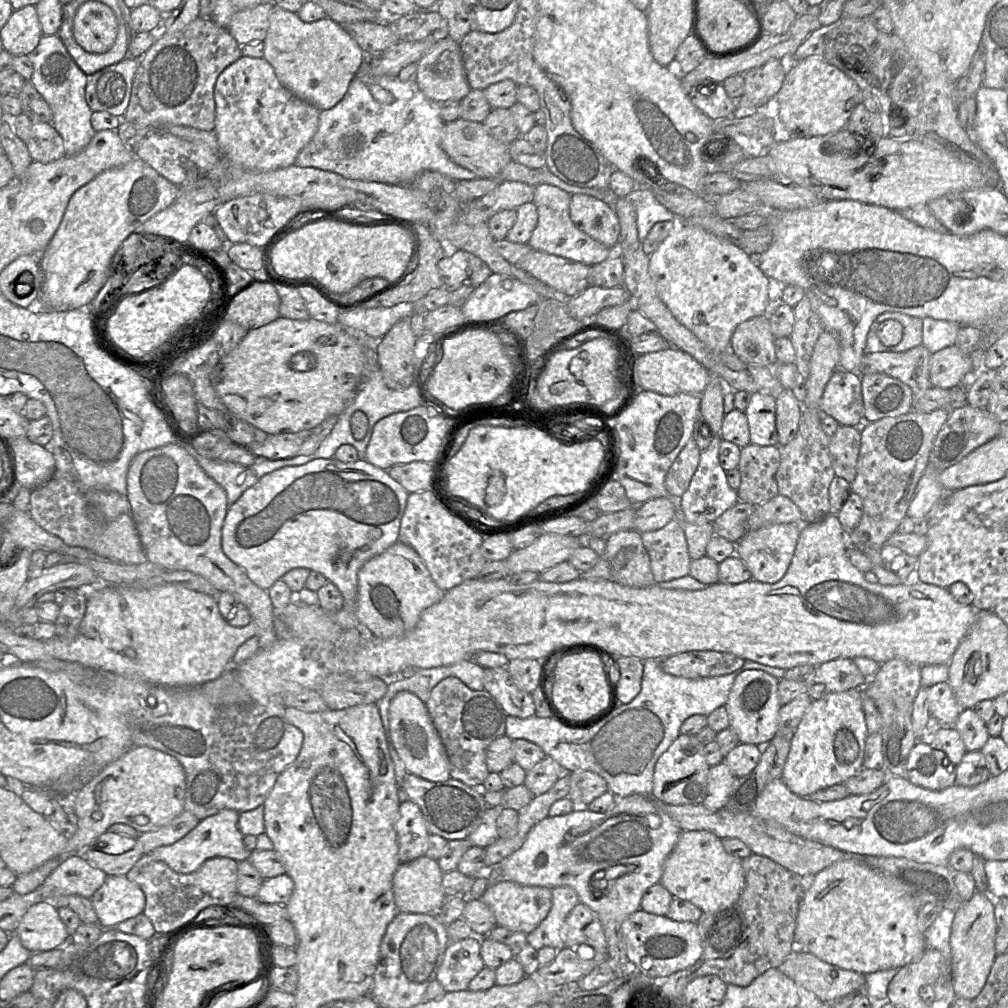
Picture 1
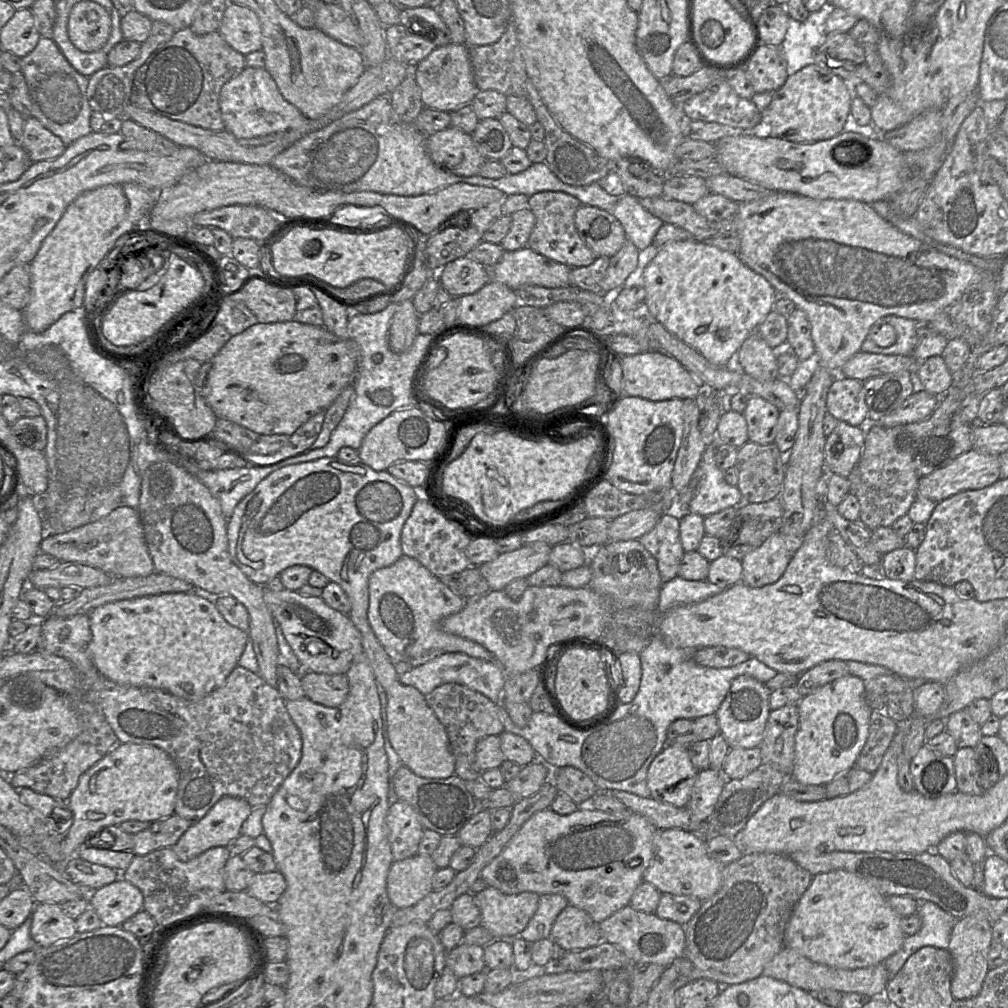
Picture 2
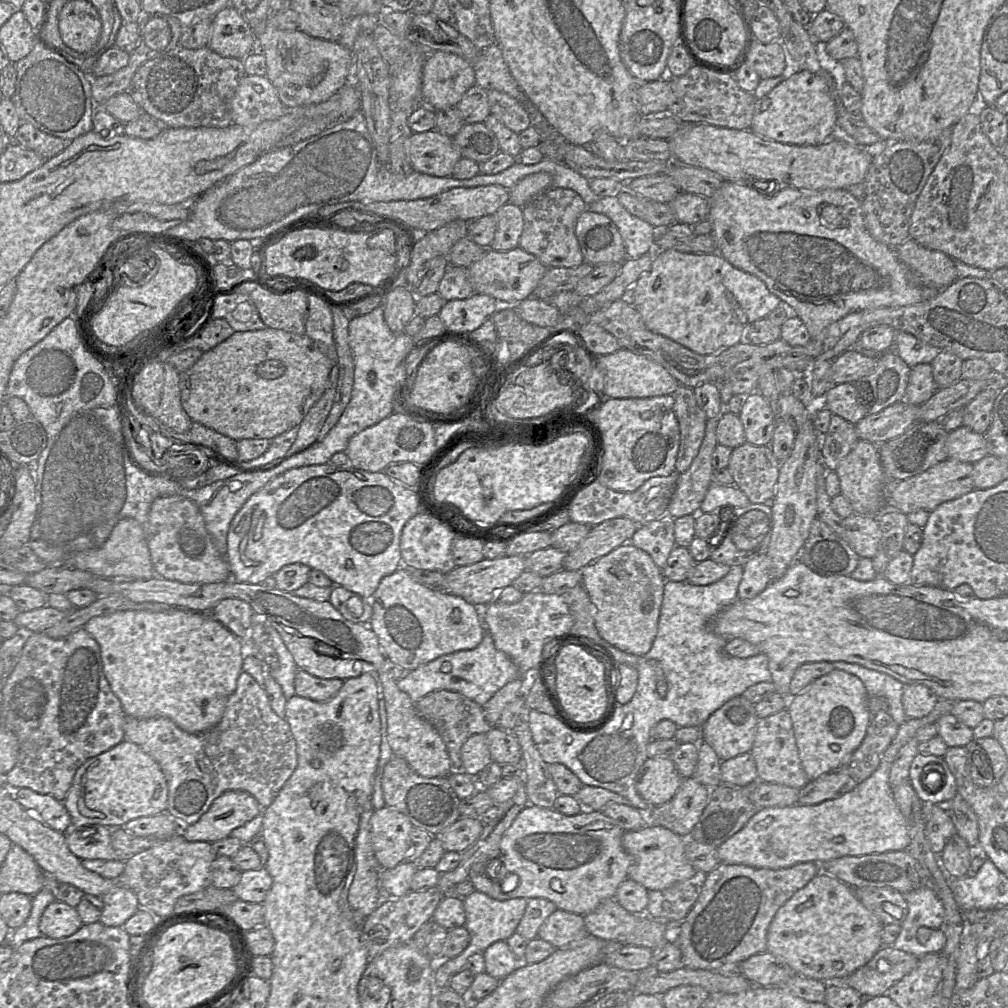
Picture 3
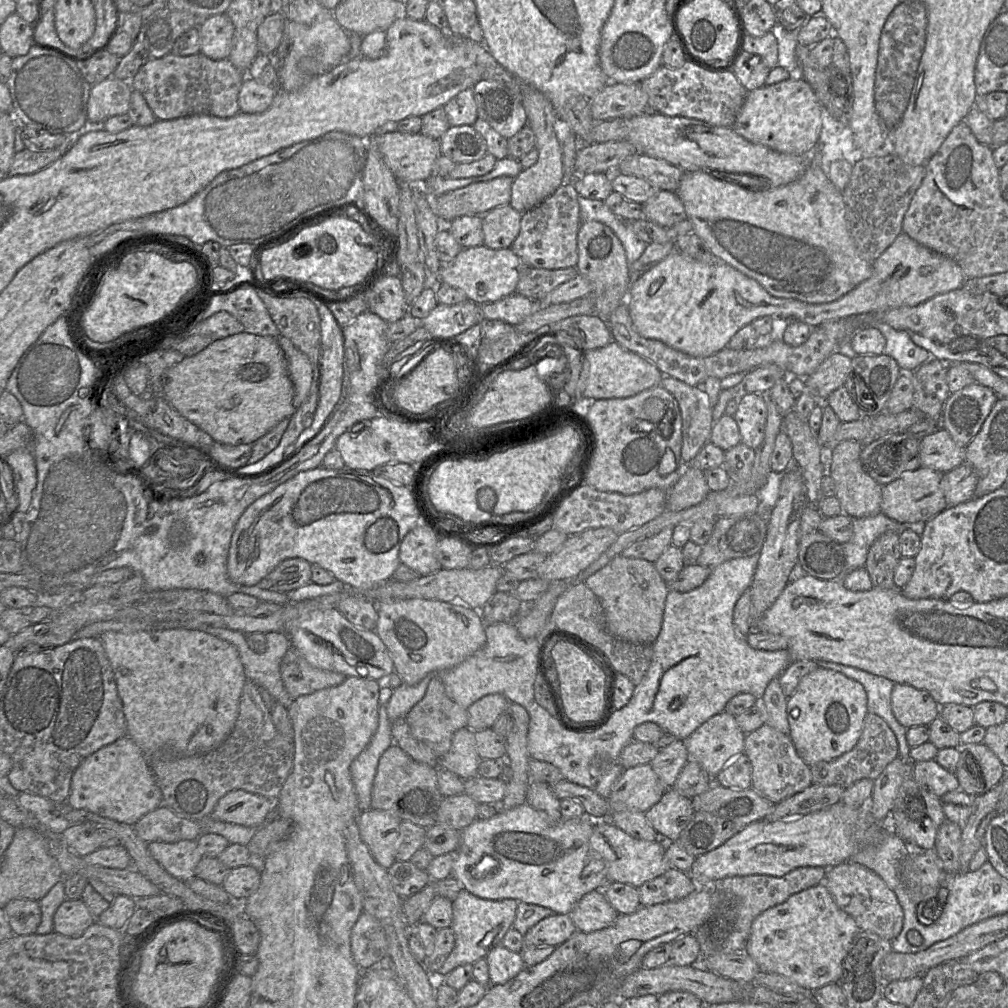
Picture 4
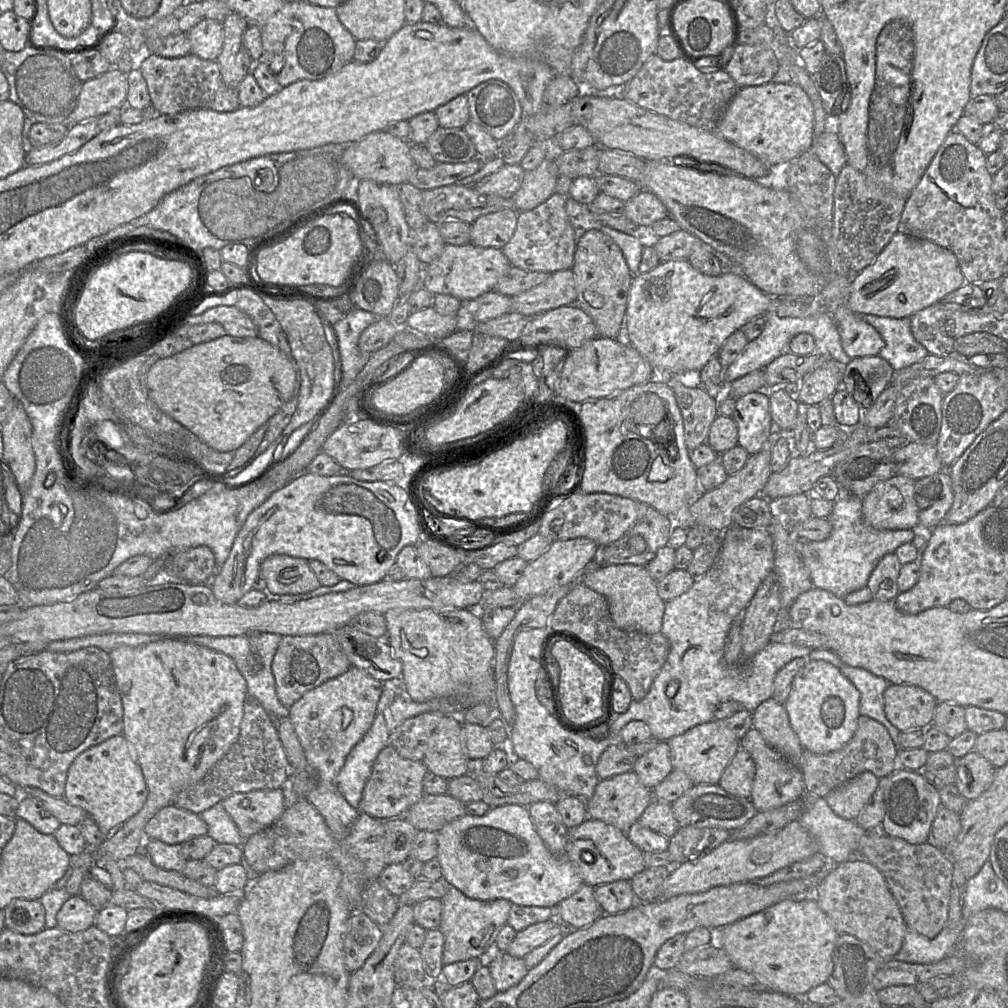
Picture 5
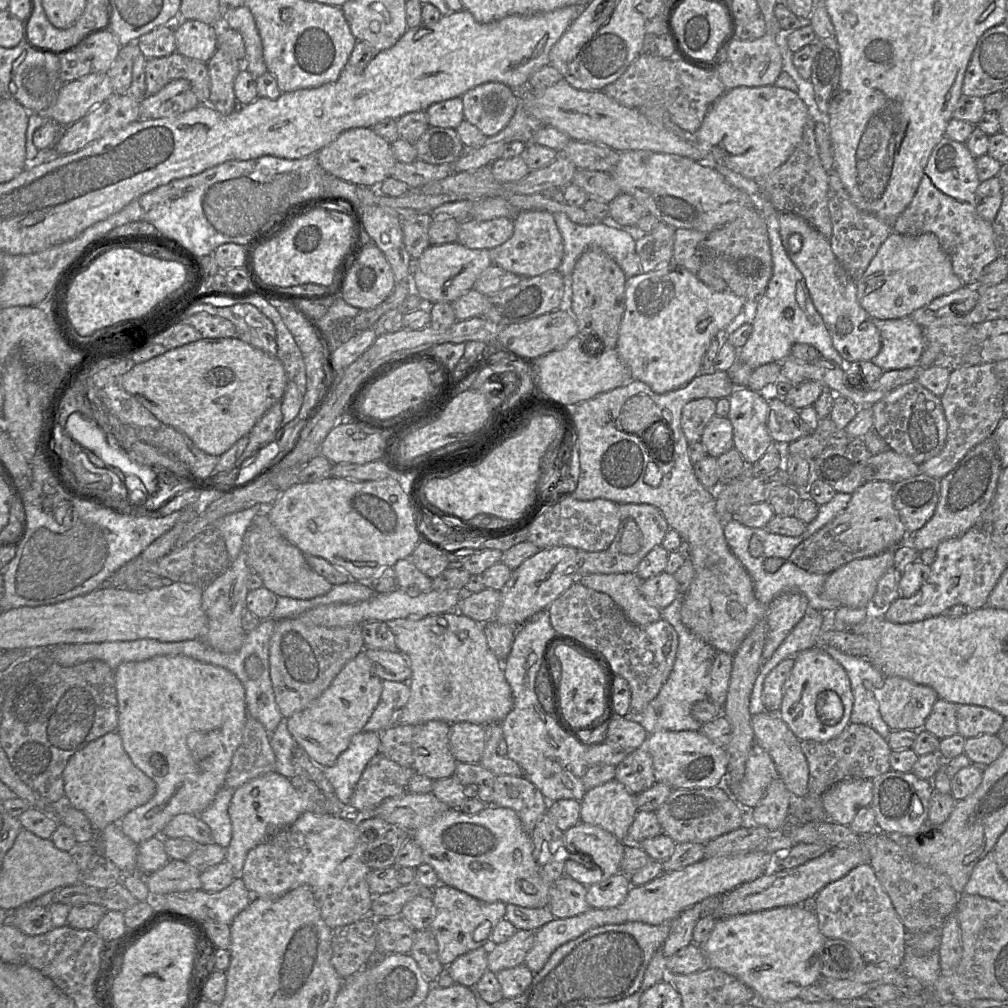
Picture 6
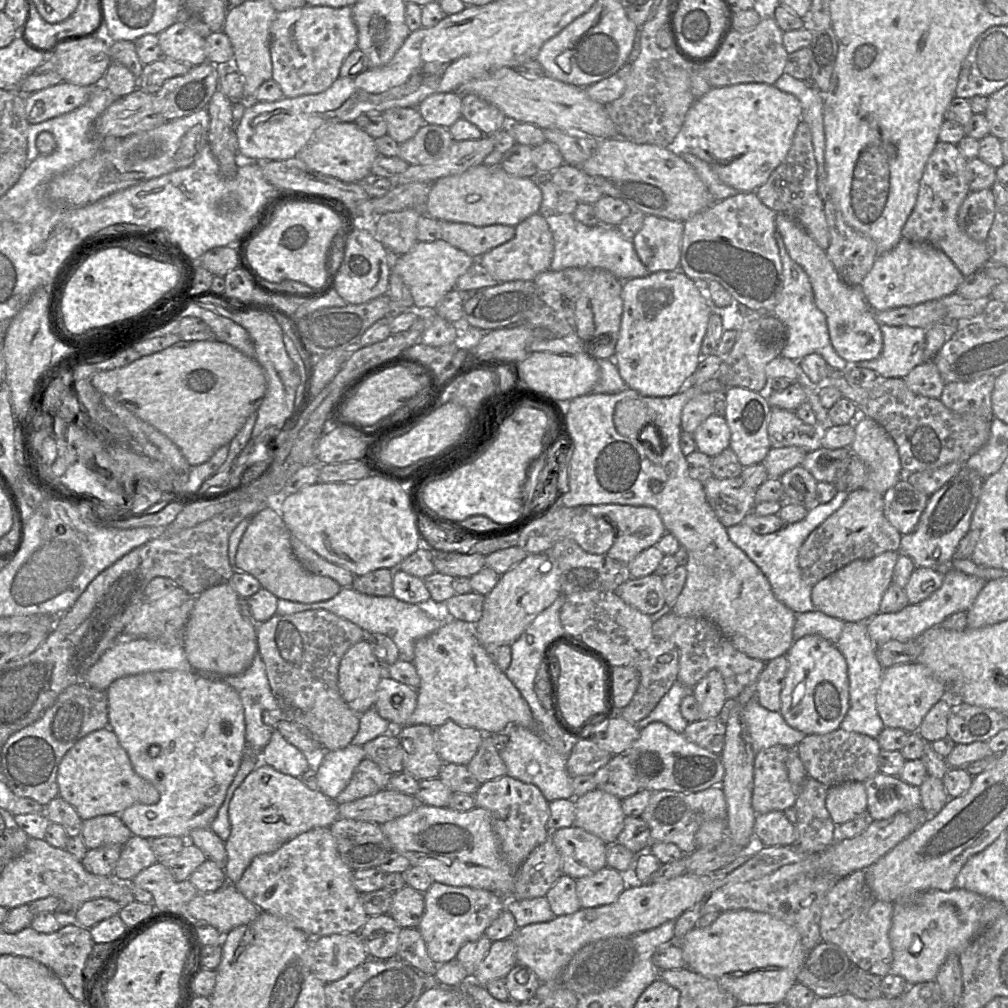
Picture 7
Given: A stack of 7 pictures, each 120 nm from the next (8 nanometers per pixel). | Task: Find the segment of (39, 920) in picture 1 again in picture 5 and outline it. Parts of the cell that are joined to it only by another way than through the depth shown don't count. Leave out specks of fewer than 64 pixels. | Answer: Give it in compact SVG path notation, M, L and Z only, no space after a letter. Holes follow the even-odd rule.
M79 894L72 895L57 914L57 927L69 932L80 932L95 925L98 911Z

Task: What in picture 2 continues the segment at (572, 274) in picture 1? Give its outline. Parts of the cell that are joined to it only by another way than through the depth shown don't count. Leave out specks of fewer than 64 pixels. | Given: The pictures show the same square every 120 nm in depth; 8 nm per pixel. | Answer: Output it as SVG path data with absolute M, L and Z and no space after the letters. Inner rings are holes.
M529 247L504 251L490 269L490 280L502 283L517 291L522 286L557 288L569 286L572 268L553 261Z

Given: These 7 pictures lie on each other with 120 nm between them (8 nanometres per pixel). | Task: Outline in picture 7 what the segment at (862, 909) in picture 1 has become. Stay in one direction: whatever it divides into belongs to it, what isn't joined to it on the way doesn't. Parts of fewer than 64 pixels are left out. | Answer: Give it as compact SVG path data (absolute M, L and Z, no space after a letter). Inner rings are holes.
M731 910L721 912L719 917L710 926L705 928L695 927L690 930L678 944L682 948L683 957L686 963L686 968L693 970L694 972L701 974L707 978L713 979L727 992L732 994L739 1002L739 1004L768 1004L768 1003L780 1003L783 1002L789 989L797 983L797 976L800 970L805 967L808 951L804 948L799 932L786 922L772 916L768 913L756 912L752 910Z

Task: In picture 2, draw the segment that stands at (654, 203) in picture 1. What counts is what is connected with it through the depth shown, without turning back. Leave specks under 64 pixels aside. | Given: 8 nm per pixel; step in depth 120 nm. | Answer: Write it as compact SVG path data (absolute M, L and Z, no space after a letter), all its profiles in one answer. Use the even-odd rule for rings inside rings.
M627 193L619 197L612 214L622 224L626 239L639 251L644 251L651 245L657 231L665 224L648 212L637 197Z

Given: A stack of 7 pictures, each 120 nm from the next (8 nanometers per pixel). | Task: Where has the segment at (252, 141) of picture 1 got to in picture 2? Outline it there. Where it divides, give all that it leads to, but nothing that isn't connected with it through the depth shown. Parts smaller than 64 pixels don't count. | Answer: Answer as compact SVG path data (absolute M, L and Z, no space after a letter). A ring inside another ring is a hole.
M246 66L238 75L226 82L220 91L219 106L225 129L239 139L299 128L307 120L297 107L283 97L265 68Z

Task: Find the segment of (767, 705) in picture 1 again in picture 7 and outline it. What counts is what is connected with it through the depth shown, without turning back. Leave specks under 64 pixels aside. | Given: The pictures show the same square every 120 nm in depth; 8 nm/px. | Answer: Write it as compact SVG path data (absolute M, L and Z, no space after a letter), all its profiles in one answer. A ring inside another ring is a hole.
M652 722L640 730L639 738L627 750L626 755L635 772L641 789L692 793L713 786L721 786L725 769L720 755L689 741L662 722Z

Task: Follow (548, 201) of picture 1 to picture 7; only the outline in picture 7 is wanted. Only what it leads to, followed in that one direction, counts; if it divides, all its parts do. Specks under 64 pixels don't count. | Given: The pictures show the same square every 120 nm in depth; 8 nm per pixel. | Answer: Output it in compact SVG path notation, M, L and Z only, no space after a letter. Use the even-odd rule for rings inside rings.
M538 212L515 226L515 236L484 253L478 260L498 282L532 280L541 272L550 269L554 255L554 239L546 217Z

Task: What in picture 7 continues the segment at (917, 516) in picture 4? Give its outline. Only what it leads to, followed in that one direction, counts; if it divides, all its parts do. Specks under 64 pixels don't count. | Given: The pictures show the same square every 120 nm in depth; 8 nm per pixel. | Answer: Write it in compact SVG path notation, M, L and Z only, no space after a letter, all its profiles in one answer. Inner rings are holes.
M856 489L841 507L813 530L799 549L798 565L803 580L814 586L820 580L857 559L870 559L885 551L898 551L902 534L884 515L883 495Z

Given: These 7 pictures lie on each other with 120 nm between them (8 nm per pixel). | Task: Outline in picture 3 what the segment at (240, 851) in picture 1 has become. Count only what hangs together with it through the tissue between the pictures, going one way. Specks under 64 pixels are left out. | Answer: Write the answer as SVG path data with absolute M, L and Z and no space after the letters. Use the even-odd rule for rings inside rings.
M226 791L213 801L197 822L183 826L180 833L190 842L218 841L228 837L233 829L244 825L263 810L257 799L248 792Z

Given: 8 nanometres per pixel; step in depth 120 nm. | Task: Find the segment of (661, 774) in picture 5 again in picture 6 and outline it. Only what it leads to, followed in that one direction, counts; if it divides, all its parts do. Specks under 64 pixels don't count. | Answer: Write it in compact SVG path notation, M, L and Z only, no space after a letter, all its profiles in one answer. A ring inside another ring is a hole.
M646 748L632 751L616 766L615 780L633 795L640 794L656 783L653 761Z

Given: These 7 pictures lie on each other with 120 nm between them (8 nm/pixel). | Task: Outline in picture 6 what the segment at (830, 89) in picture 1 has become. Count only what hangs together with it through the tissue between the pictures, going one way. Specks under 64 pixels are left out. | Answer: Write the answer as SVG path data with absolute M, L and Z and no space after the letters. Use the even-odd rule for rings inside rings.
M766 85L759 87L740 86L734 89L726 90L712 104L712 106L706 113L700 128L693 134L694 141L697 143L699 149L702 150L702 153L704 153L703 161L714 161L718 164L721 164L722 166L725 166L726 168L732 170L735 173L738 173L746 178L758 181L762 177L766 177L769 173L779 168L790 157L790 155L795 150L795 148L797 147L802 138L802 133L807 118L808 118L808 107L803 102L803 100L798 96L798 94L794 91L785 88L779 88L775 85Z

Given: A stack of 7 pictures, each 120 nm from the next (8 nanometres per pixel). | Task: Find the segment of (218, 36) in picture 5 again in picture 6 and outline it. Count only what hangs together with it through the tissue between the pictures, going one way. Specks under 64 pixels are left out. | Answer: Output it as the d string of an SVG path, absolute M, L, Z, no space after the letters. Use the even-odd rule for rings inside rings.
M177 20L174 26L176 52L207 63L215 53L219 25L198 20Z

